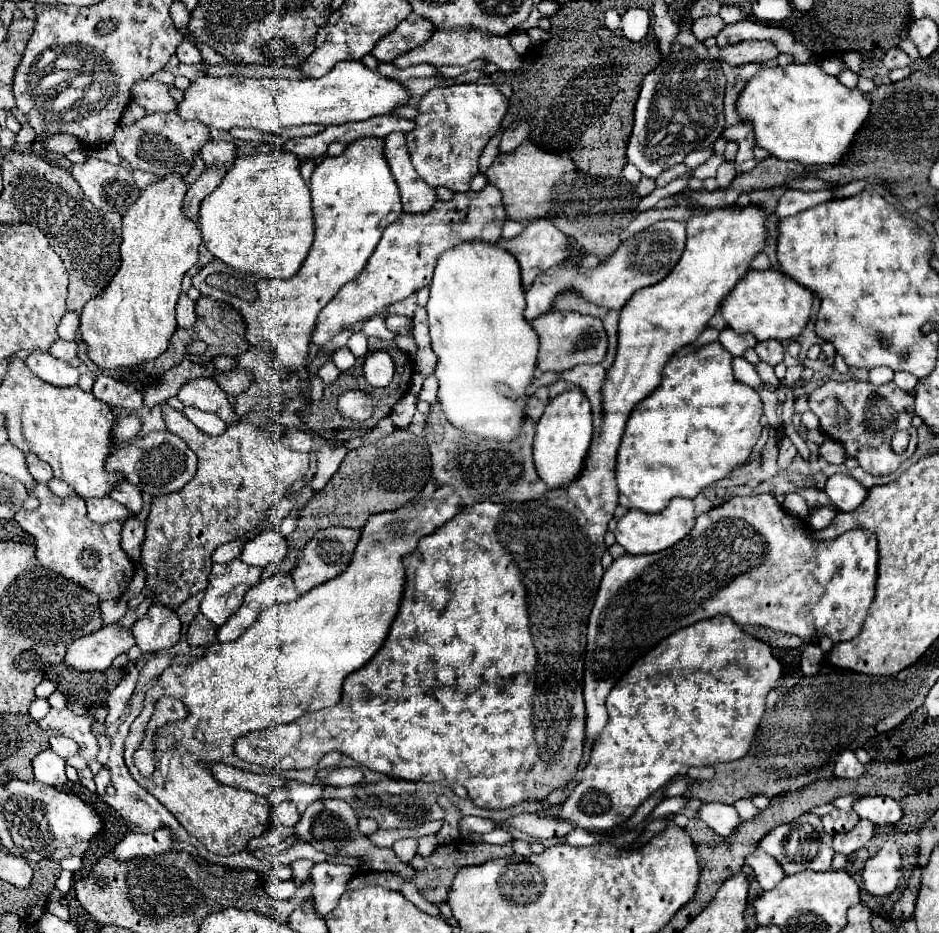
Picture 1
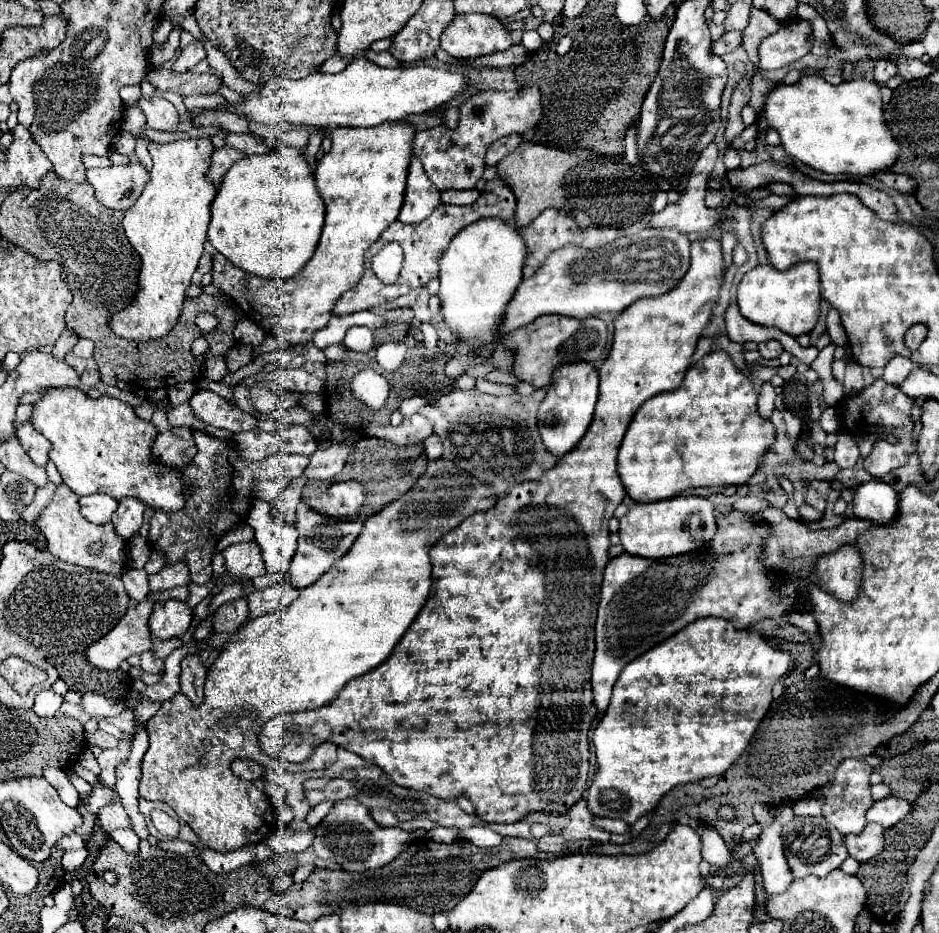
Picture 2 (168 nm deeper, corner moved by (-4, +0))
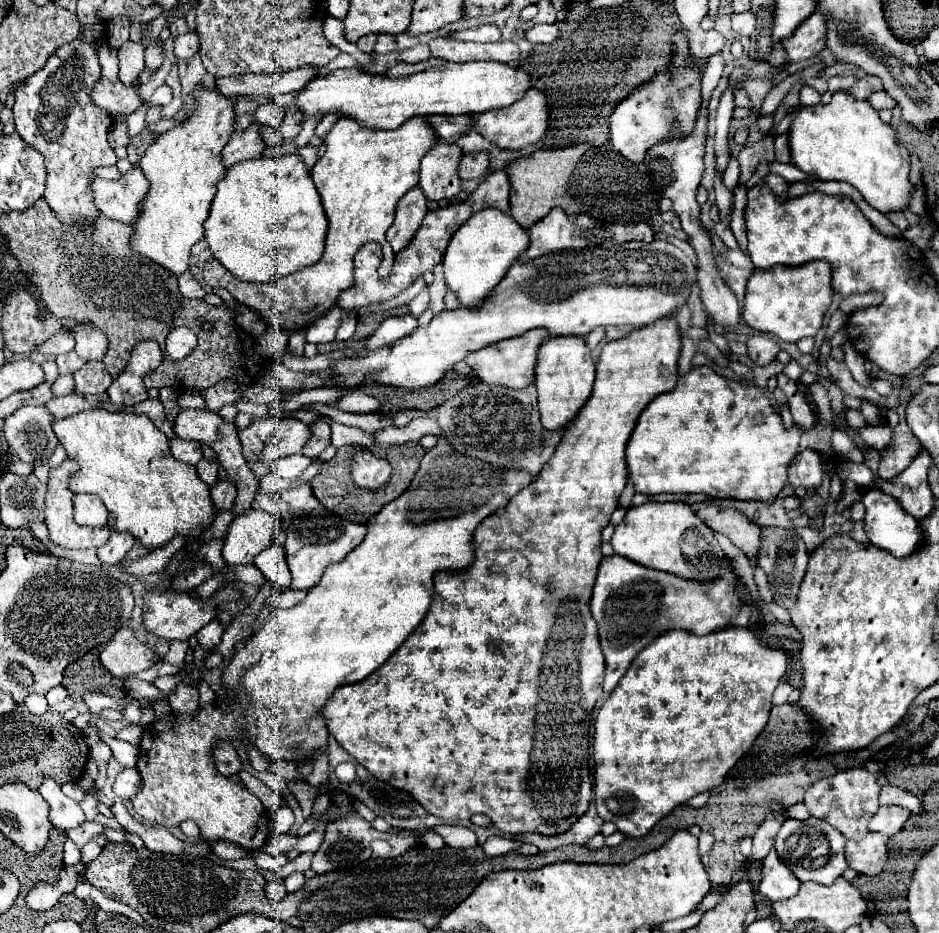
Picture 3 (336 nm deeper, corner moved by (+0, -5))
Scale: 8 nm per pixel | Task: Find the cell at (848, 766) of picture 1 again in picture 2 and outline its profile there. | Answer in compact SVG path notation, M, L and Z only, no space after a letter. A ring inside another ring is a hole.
M845 759L839 767L837 773L831 780L833 785L825 793L827 803L823 805L823 817L841 833L861 833L863 827L867 825L865 821L865 811L873 805L871 791L869 791L869 775L871 775L871 765L865 759Z

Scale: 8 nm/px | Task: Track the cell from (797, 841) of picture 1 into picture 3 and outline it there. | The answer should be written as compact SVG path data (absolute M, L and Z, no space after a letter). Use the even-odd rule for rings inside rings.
M789 820L789 868L801 882L811 880L819 884L833 884L833 880L837 880L847 870L843 848L845 838L825 820Z

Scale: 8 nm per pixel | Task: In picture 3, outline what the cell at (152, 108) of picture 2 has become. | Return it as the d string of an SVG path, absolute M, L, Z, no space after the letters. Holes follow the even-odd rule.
M103 76L95 82L89 98L91 98L91 102L95 102L95 106L99 106L111 114L119 112L123 116L129 116L143 104L141 98L137 96L137 92L131 90L129 86L125 86L121 80L109 82Z

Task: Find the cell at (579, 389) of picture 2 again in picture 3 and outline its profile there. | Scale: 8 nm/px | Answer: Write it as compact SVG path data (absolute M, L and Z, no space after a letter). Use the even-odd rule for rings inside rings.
M559 336L549 338L537 350L537 366L535 366L535 386L539 392L539 412L541 422L547 430L559 430L569 424L581 406L591 396L595 380L595 364L591 358L591 350L585 344L585 338L577 336Z

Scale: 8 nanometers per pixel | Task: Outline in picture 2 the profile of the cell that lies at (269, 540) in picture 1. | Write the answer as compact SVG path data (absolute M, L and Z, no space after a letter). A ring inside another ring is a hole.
M257 499L251 505L247 523L255 529L255 543L261 549L269 573L287 573L297 549L297 529L281 519L271 517L271 505Z

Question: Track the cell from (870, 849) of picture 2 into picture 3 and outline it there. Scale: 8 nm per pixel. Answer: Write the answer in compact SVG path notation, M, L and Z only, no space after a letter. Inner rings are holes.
M877 832L867 834L859 842L849 840L845 846L845 858L849 868L865 876L877 876L885 868L887 856L889 856L887 840Z

